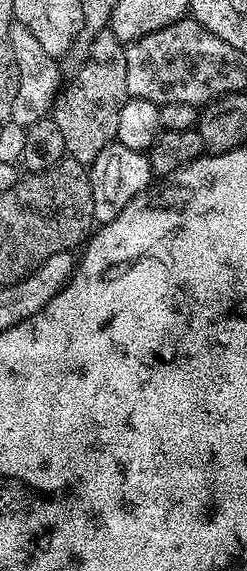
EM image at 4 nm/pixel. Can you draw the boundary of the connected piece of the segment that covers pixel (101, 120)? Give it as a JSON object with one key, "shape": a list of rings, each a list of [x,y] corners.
{"shape":[[[104,30],[92,43],[90,56],[80,69],[78,80],[58,103],[56,126],[64,136],[67,156],[87,165],[94,163],[100,152],[117,140],[120,109],[124,109],[129,99],[126,47],[118,40],[116,33]]]}

